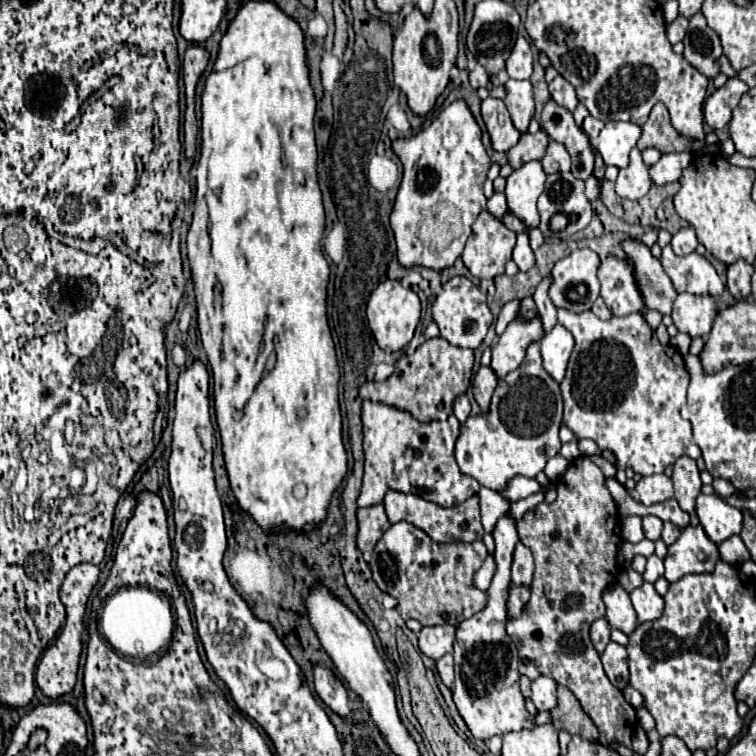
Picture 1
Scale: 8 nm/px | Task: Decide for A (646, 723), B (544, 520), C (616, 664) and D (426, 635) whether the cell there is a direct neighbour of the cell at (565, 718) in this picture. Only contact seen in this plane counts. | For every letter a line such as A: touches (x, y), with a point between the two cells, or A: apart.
A: apart
B: touches (581, 708)
C: apart
D: apart

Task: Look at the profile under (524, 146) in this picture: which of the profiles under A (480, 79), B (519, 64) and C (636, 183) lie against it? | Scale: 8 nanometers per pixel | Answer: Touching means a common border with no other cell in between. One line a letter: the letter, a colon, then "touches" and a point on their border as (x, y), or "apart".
A: apart
B: apart
C: apart

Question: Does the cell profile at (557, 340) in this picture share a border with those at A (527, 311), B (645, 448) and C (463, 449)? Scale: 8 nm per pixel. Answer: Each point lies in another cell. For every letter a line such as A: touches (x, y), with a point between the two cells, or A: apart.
A: apart
B: touches (572, 348)
C: touches (543, 365)

